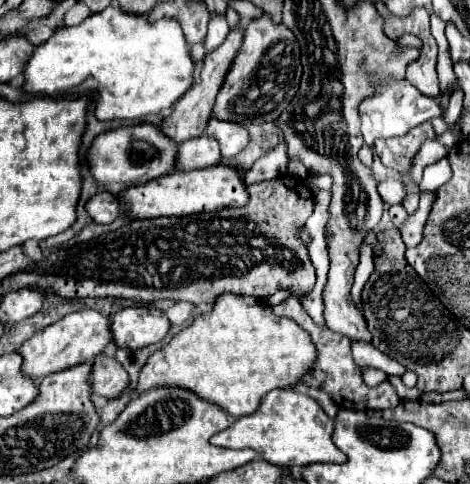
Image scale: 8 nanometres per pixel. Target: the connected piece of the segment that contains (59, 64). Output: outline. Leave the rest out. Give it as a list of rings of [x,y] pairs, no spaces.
[[[113,5],[89,15],[79,25],[59,27],[45,43],[41,43],[23,69],[25,83],[21,89],[23,93],[53,95],[57,91],[79,87],[81,91],[93,91],[97,95],[95,117],[99,121],[139,119],[141,115],[169,109],[191,87],[193,69],[189,45],[183,37],[181,25],[175,19],[159,19],[157,23],[149,23],[145,15],[127,15]]]

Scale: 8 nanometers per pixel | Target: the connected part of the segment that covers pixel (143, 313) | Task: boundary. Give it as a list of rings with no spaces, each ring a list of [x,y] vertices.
[[[125,307],[111,315],[111,331],[117,347],[141,349],[167,335],[169,319],[155,307]]]

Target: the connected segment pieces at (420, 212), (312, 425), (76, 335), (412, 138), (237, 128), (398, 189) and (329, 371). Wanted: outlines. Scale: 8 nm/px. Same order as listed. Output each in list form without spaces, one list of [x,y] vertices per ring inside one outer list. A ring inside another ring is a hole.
[[[421,193],[421,201],[419,201],[419,207],[413,215],[409,215],[401,225],[399,225],[399,231],[403,235],[403,241],[407,247],[413,247],[421,241],[423,237],[423,225],[427,221],[427,215],[431,211],[431,203],[433,203],[433,193]]]
[[[291,389],[271,391],[261,399],[261,407],[253,415],[235,419],[231,427],[213,435],[209,441],[217,447],[253,449],[267,463],[279,467],[305,467],[311,463],[345,463],[347,457],[333,445],[333,419],[325,415],[319,403]]]
[[[93,309],[69,313],[63,319],[51,323],[49,327],[37,331],[17,349],[17,353],[23,357],[21,371],[23,375],[29,375],[29,379],[41,379],[45,375],[75,367],[79,363],[89,363],[95,355],[103,353],[109,341],[111,331],[109,331],[109,319],[105,315]]]
[[[423,123],[415,129],[411,129],[407,135],[397,139],[377,139],[375,153],[381,157],[383,165],[387,169],[399,173],[408,172],[411,157],[418,151],[418,145],[422,145],[426,139],[433,139],[436,136],[431,123]]]
[[[217,117],[209,119],[205,135],[217,139],[223,159],[235,157],[249,143],[249,133],[247,133],[247,129],[243,125],[231,123],[231,121],[219,121]]]
[[[387,178],[385,181],[379,182],[377,190],[382,200],[390,206],[402,204],[406,195],[405,186],[400,181],[395,181],[393,178]]]
[[[289,297],[285,303],[281,305],[275,305],[273,307],[273,313],[279,315],[279,317],[289,317],[293,321],[299,323],[299,327],[303,327],[309,335],[311,335],[311,341],[315,343],[317,347],[317,359],[313,363],[313,367],[305,373],[305,377],[301,379],[305,385],[309,387],[315,387],[315,389],[321,389],[325,391],[339,407],[343,409],[357,409],[357,411],[373,411],[373,409],[393,409],[397,407],[397,403],[401,401],[395,387],[385,379],[381,385],[377,387],[367,387],[363,383],[363,377],[361,377],[361,369],[359,365],[353,361],[353,355],[351,355],[351,341],[345,337],[345,335],[337,335],[333,331],[329,331],[327,327],[317,327],[313,323],[313,319],[305,313],[305,309],[301,307],[299,299],[297,297]]]

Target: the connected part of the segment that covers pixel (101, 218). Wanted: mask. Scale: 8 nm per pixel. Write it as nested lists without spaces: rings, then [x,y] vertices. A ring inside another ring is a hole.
[[[99,191],[91,199],[87,199],[85,211],[93,219],[93,223],[107,225],[107,223],[115,221],[121,215],[121,205],[119,205],[115,195],[111,195],[107,191]]]

